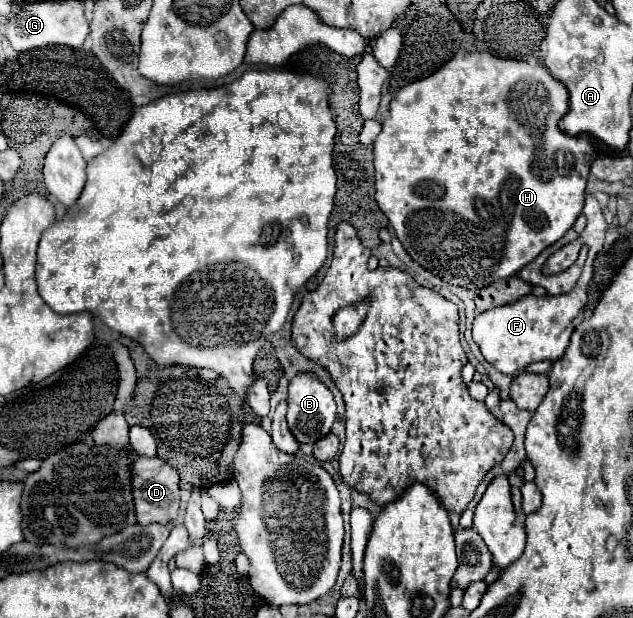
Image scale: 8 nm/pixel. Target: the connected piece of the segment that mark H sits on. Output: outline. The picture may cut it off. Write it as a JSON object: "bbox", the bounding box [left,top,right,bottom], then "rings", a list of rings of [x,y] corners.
{"bbox":[374,50,594,290],"rings":[[[460,50],[438,72],[398,88],[396,96],[390,102],[390,114],[382,122],[382,132],[374,140],[374,178],[376,178],[376,202],[390,220],[396,238],[402,242],[402,246],[412,256],[412,260],[448,284],[480,290],[482,286],[488,286],[500,278],[514,276],[526,264],[530,264],[544,248],[560,240],[566,234],[566,230],[572,228],[574,220],[582,212],[584,188],[586,188],[590,164],[594,162],[592,140],[586,138],[584,134],[578,138],[570,138],[566,132],[562,132],[558,126],[562,114],[566,114],[566,86],[562,86],[558,80],[548,74],[544,66],[538,64],[530,66],[530,63],[524,60],[496,58],[486,52],[470,54],[466,50]]]}

